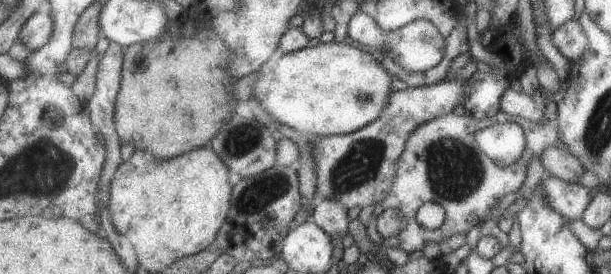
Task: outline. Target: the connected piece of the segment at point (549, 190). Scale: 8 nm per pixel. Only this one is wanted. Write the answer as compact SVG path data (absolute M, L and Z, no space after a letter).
M547 174L540 185L550 208L568 219L581 219L594 197L594 192L581 184L572 184Z

